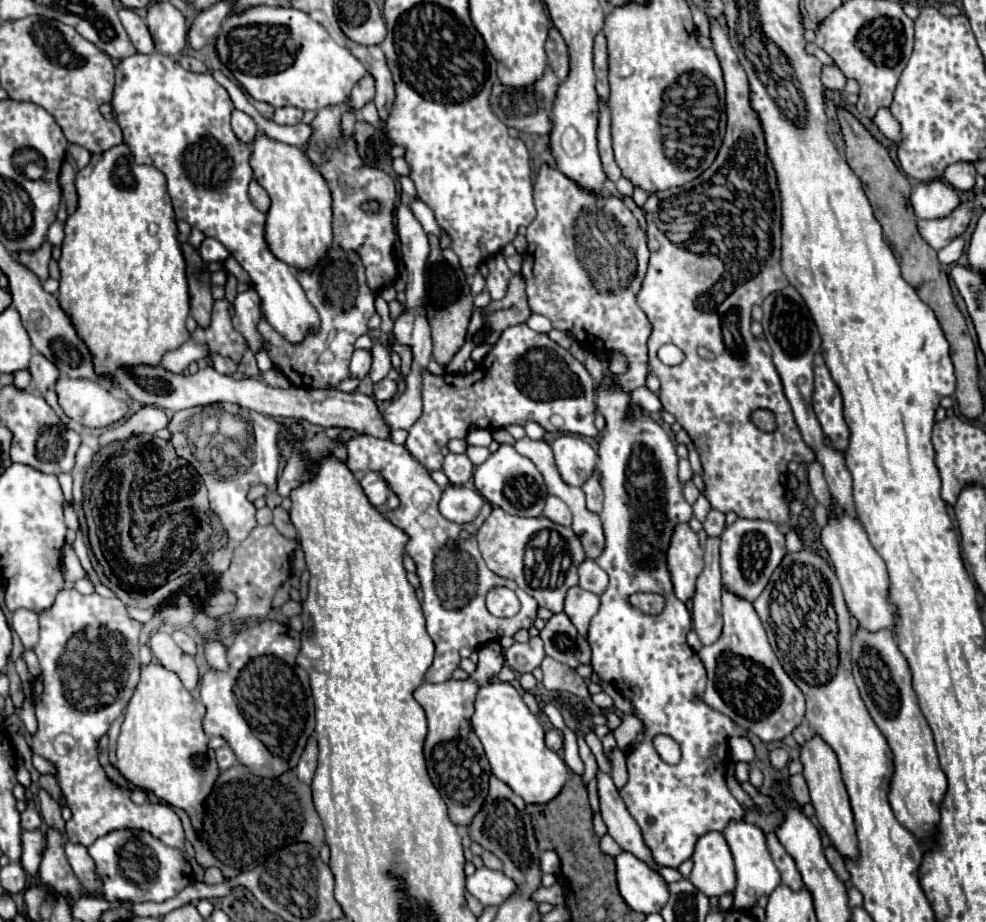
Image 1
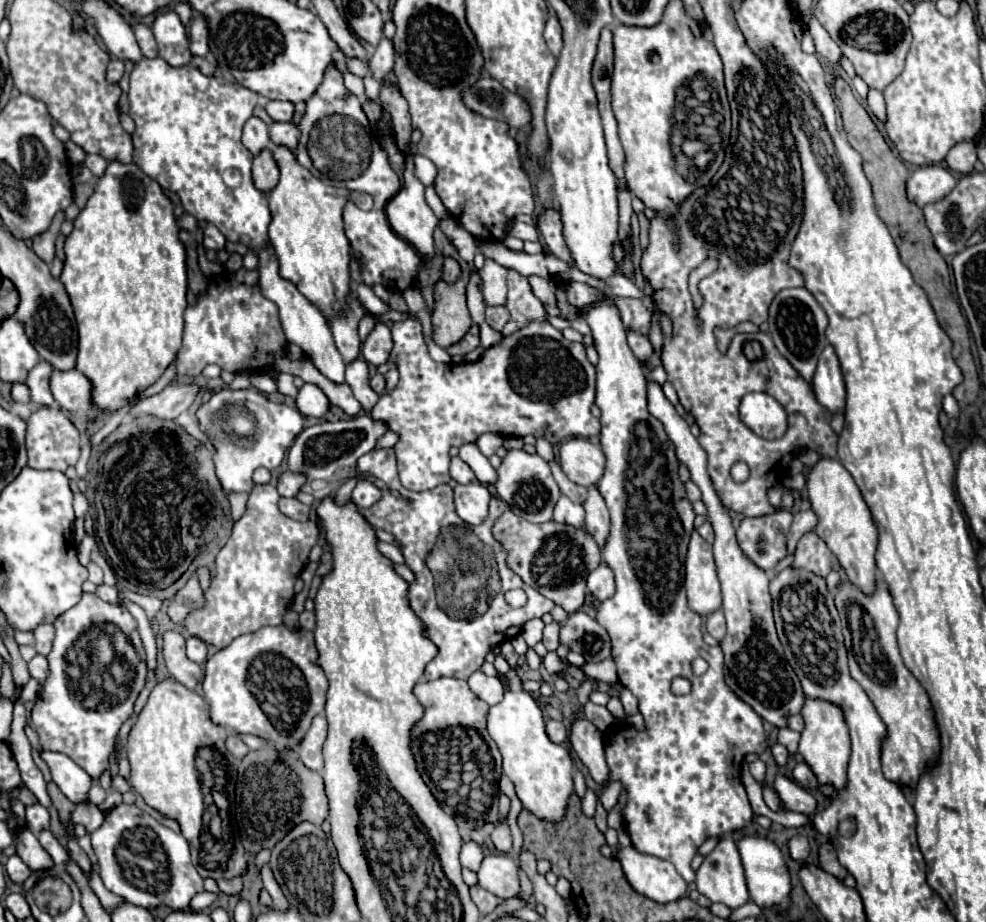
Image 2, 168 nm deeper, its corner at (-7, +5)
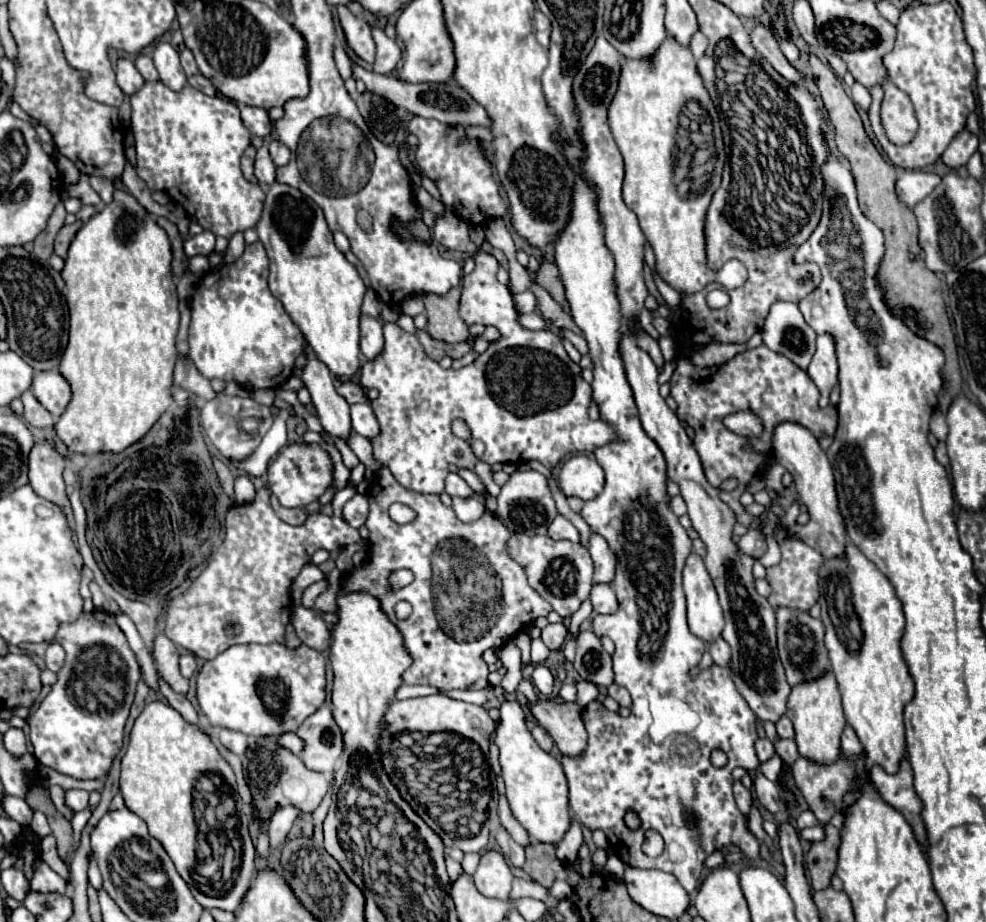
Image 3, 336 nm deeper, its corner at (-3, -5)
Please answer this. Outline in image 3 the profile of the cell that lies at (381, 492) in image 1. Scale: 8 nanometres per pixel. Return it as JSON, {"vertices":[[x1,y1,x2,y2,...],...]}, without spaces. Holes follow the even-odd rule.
{"vertices":[[356,494,352,500,348,500,344,504,344,520,354,526,360,528,368,518,368,498,362,494]]}

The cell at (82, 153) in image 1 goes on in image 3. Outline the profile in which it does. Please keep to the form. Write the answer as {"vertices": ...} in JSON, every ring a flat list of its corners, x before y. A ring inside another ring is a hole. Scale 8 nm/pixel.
{"vertices":[[92,176,92,178,90,178,90,186,100,194,100,198,102,198,104,204,110,204,110,202,112,202,112,196,114,196,114,184,112,184,108,178]]}

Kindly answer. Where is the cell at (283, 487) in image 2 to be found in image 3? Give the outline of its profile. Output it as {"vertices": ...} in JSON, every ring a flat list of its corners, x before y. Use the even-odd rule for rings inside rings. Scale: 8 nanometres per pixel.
{"vertices":[[288,444,274,456,274,462,268,466,268,488,272,494,276,494,282,506,304,508,326,492,326,488,332,484,332,476,334,466,330,454,320,444]]}

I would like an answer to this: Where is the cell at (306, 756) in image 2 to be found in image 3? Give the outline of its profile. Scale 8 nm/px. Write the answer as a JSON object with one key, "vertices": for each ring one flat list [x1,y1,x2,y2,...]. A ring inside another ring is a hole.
{"vertices":[[320,706,300,724,296,734,306,742,300,756,304,764,316,772,332,772,344,750,342,730,334,722,332,708]]}

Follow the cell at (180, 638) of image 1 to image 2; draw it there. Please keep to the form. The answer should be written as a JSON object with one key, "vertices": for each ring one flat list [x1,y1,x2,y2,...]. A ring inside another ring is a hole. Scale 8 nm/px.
{"vertices":[[188,636,186,638,186,654,188,654,190,660,194,660,198,664,204,664,208,660,206,644,200,638,196,638,196,636]]}

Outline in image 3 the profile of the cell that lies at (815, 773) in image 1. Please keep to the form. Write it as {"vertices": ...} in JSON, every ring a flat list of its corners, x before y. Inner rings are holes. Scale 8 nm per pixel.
{"vertices":[[828,668,820,678,796,684,788,696,786,706,786,716,792,720,796,730,796,744,800,754,822,764,830,764,832,760,836,760,840,754,840,734,846,724,834,672]]}

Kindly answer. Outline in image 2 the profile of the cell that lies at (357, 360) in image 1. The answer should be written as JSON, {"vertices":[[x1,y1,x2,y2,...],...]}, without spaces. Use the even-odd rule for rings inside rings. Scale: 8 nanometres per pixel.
{"vertices":[[358,358,346,366,346,382,350,384,356,400,362,404,362,408,366,408,370,412,378,400,378,394,370,388,370,370,368,370,368,362,364,358]]}

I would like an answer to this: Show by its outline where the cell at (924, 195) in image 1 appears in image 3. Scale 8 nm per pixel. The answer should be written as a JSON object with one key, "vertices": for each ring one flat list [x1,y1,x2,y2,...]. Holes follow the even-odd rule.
{"vertices":[[904,170,896,180,896,194,908,208,914,208,928,192,932,192,932,188,936,188,936,184,940,184,940,176,934,172]]}

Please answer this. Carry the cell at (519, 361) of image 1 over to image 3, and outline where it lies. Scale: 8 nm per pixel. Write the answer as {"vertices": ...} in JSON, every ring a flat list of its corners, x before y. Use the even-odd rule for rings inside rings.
{"vertices":[[478,248,474,254,476,268,472,274,462,278,462,298,460,298,460,318,468,324,494,326,500,332,500,338,490,342,488,350,480,354,472,364,458,370,444,370,436,360,432,360,418,338,408,334,396,324,384,324,384,350,374,358,362,364,360,384,364,388,376,388,380,394,372,400,372,408,380,420,380,436,372,440,374,456,380,464,388,466,394,478,404,486,422,494,440,494,444,492,444,480,448,476,448,466,456,464,458,468,472,470,478,462,470,444,452,434,450,424,454,418,462,418,472,438,478,438,486,444,482,460,486,464,518,464,538,460,548,468,554,468,570,452,594,452,600,446,606,446,616,440,616,430,604,420,590,420,588,406,592,400,592,386,582,378,582,368,570,360,562,348,556,334,550,332,532,332,518,324,518,312,514,308,512,292,508,286,496,280,498,262,492,254]]}

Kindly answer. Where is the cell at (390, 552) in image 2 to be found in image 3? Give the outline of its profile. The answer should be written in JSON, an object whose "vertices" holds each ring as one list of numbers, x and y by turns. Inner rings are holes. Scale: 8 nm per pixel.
{"vertices":[[361,462,351,470,350,483,332,500,333,516,312,512,300,526,290,526,274,514,268,488,258,490,250,504,232,506,226,514,226,536,222,546,212,554,208,566,192,586,168,602,164,634,176,646,202,660,212,660,240,642,284,644,292,604,290,586,302,566,308,564,312,554,320,548,332,552,362,540,358,530,342,517,342,509,357,493,364,472]]}

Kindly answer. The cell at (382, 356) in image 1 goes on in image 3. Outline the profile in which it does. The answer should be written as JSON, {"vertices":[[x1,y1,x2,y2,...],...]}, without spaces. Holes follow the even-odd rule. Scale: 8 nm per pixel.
{"vertices":[[360,314,360,352,366,360,376,358,384,348,382,322,368,314]]}

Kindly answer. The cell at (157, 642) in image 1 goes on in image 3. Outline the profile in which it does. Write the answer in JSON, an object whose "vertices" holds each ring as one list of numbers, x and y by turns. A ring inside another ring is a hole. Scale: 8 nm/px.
{"vertices":[[158,634,154,638,154,650,152,650,152,658,156,664,156,670,160,674,160,678,178,694,186,694,188,692,188,680,184,680,180,676,178,670,178,648,164,636]]}

